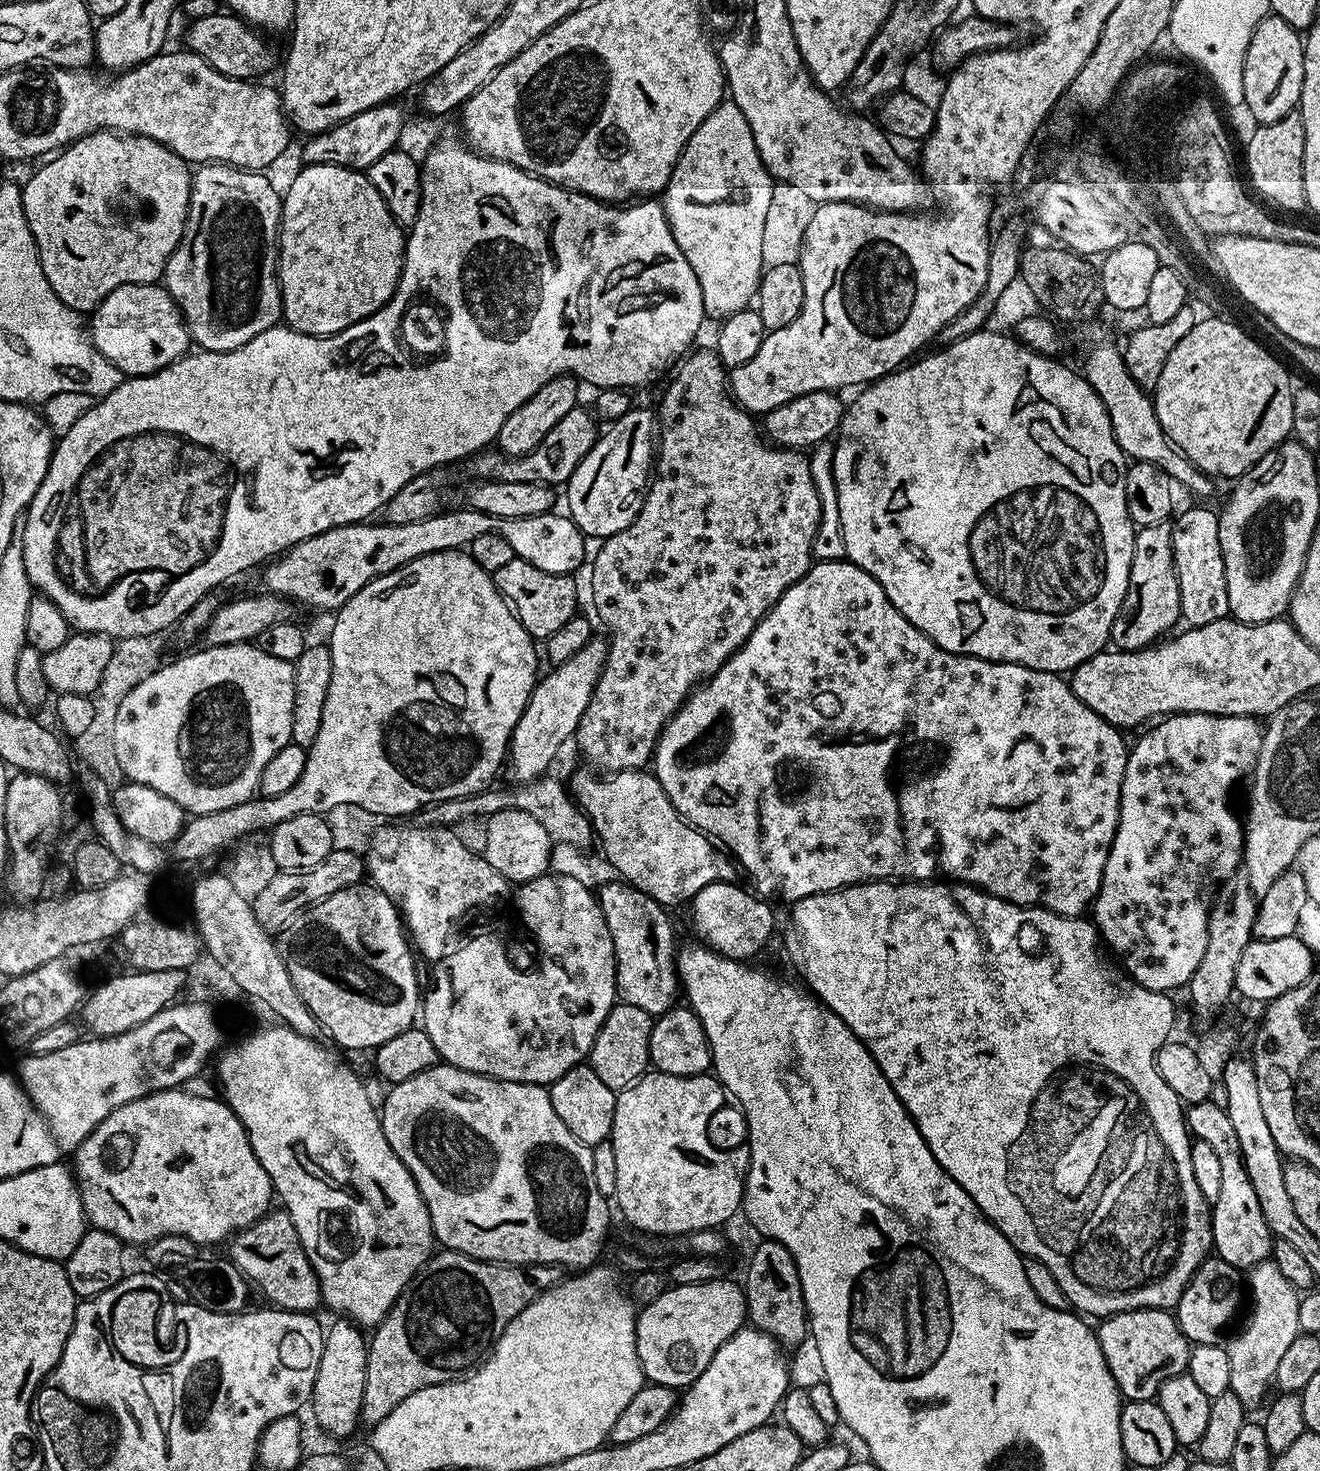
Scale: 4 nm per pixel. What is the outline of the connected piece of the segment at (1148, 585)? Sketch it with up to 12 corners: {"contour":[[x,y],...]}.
{"contour":[[1172,525],[1136,534],[1121,652],[1152,646],[1181,620]]}

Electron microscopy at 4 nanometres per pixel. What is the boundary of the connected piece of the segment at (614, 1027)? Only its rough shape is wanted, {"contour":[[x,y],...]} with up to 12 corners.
{"contour":[[613,1004],[590,1066],[629,1088],[650,1068],[653,1017]]}

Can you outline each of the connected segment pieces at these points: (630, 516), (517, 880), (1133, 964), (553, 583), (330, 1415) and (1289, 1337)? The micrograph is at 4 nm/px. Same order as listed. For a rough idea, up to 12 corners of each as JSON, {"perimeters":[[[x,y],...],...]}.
{"perimeters":[[[634,406],[568,479],[585,537],[626,530],[654,468],[654,416]],[[526,810],[487,817],[482,855],[519,886],[549,871],[554,841]],[[1251,716],[1128,753],[1094,923],[1151,992],[1191,980],[1244,853]],[[525,560],[494,573],[496,589],[534,638],[577,615],[571,575]],[[347,1318],[327,1325],[312,1416],[348,1436],[361,1423],[368,1340]],[[1271,1259],[1250,1269],[1248,1325],[1226,1347],[1230,1390],[1259,1409],[1301,1335],[1301,1293]]]}

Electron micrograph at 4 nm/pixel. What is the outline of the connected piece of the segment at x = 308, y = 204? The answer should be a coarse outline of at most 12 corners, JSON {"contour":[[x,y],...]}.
{"contour":[[363,171],[283,189],[287,327],[333,336],[394,294],[406,232]]}

